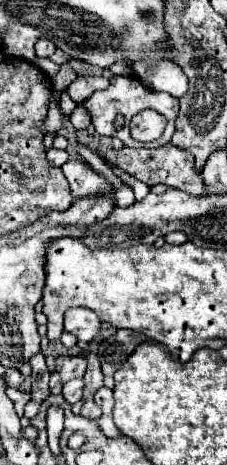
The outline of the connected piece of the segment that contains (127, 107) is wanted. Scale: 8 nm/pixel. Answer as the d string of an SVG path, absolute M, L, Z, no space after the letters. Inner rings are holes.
M117 76L117 78L111 78L109 92L107 92L107 90L95 92L95 94L93 94L89 100L85 100L81 106L91 114L91 120L93 120L93 126L95 126L97 134L101 134L101 136L111 136L111 138L113 138L113 136L119 136L119 140L121 140L125 146L129 146L129 148L143 148L143 142L133 140L131 134L129 134L129 122L131 122L131 118L133 118L135 114L139 114L139 112L145 110L145 108L151 108L151 110L155 110L155 112L159 112L159 114L163 114L163 116L167 118L167 122L171 124L171 128L165 128L165 132L163 132L163 136L161 136L159 140L153 140L153 144L159 144L159 146L171 142L171 136L173 136L173 132L175 132L173 124L175 124L175 118L177 118L177 114L179 114L179 100L177 100L177 98L169 96L167 92L155 92L155 90L145 88L135 76ZM117 114L123 116L123 120L125 120L123 128L119 128L119 130L115 128L115 116L117 116Z

